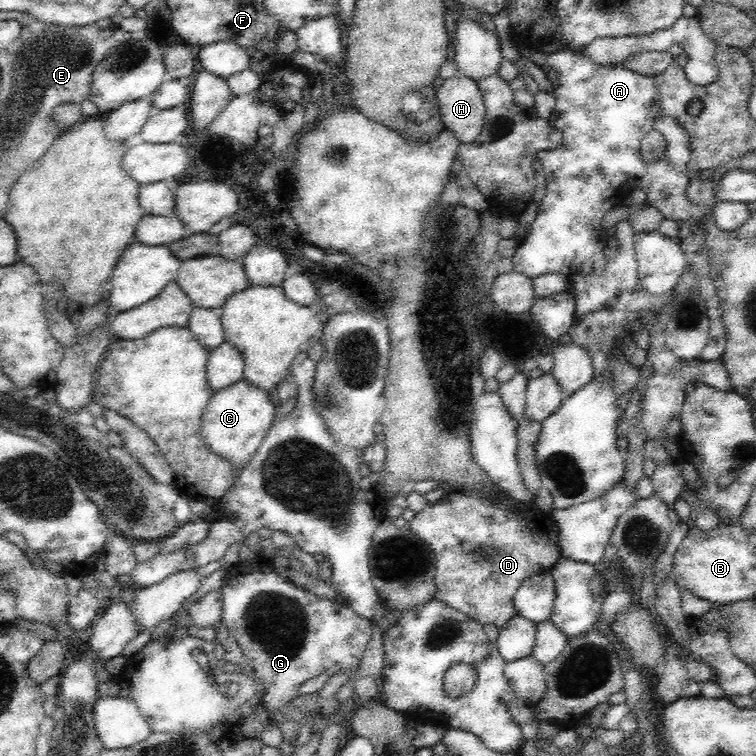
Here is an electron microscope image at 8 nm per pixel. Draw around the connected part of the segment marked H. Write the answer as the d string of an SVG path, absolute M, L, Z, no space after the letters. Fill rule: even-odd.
M460 74L444 79L444 83L437 89L435 100L445 128L456 134L461 143L469 143L478 138L483 127L485 106L481 90L475 80Z

